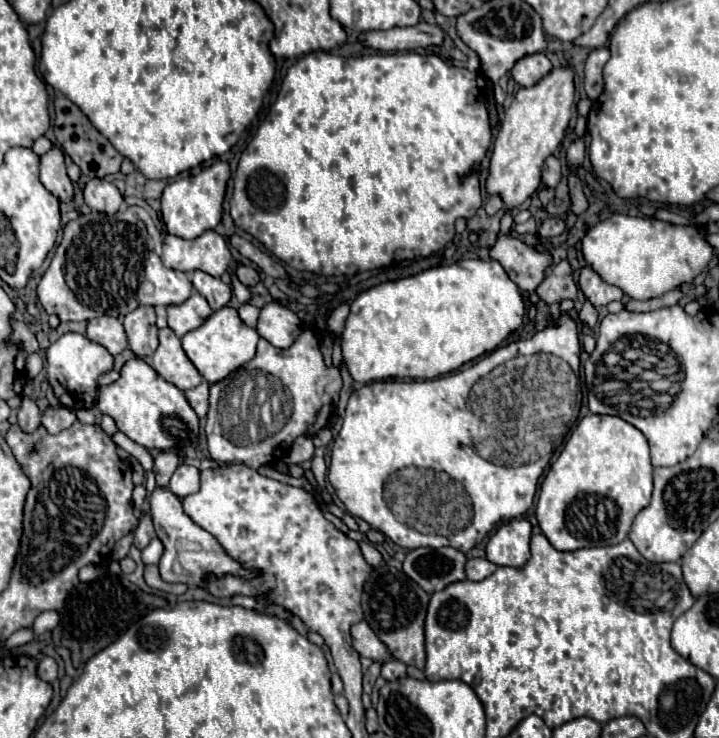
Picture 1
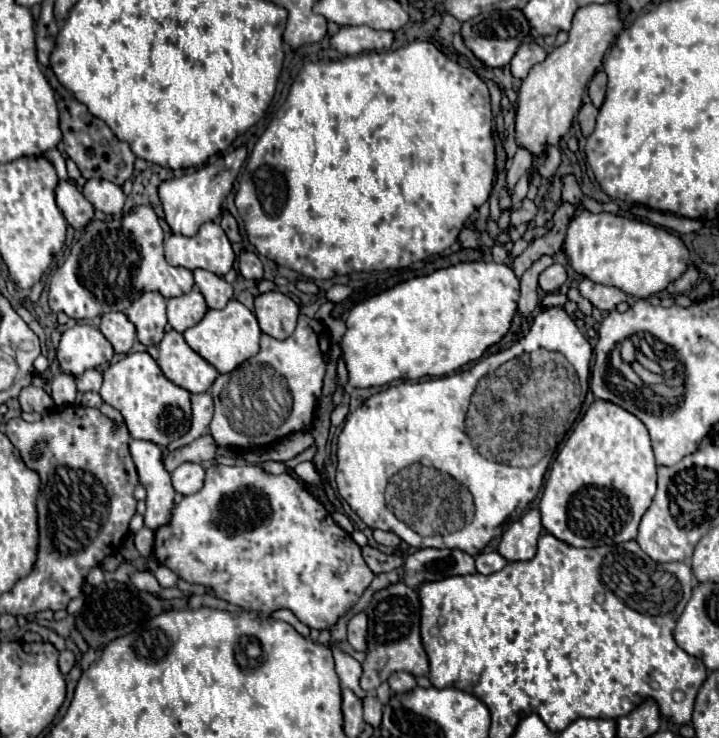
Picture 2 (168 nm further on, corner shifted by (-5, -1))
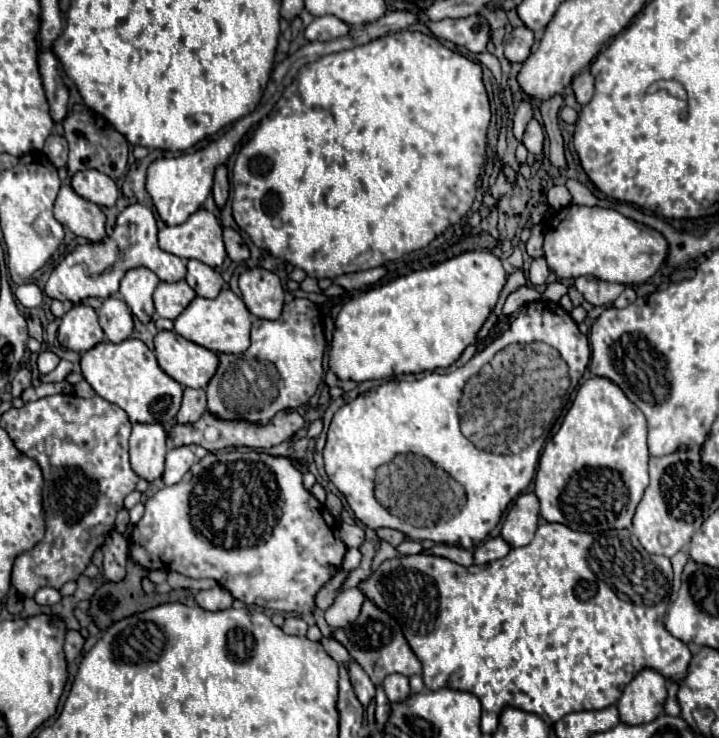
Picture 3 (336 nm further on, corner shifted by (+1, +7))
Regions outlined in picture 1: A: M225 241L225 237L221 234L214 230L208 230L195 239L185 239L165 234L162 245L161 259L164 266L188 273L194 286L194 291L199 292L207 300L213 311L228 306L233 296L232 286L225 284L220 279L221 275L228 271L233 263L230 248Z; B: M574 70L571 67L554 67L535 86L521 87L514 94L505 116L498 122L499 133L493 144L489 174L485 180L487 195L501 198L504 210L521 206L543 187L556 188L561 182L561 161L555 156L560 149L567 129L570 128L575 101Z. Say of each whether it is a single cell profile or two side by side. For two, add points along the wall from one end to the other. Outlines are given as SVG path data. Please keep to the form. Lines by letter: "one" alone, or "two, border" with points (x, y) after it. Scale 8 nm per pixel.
A: two, border (189, 274), (194, 269), (201, 269), (219, 278)
B: two, border (554, 155), (551, 155), (541, 166), (542, 185)

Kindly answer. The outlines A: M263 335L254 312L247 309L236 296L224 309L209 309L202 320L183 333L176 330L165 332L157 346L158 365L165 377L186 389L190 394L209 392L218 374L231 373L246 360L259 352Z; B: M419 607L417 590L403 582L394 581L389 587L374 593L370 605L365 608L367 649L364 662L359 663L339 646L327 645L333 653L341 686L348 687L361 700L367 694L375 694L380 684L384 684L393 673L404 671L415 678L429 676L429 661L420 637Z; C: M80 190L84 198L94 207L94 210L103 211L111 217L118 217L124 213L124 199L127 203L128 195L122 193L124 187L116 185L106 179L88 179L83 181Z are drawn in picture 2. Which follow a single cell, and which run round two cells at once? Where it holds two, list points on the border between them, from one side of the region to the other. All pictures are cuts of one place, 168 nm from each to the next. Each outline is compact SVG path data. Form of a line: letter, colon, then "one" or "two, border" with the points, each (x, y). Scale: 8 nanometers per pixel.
A: two, border (183, 333), (184, 340), (219, 373)
B: two, border (361, 664), (362, 671), (359, 678), (359, 686), (366, 694)
C: one

